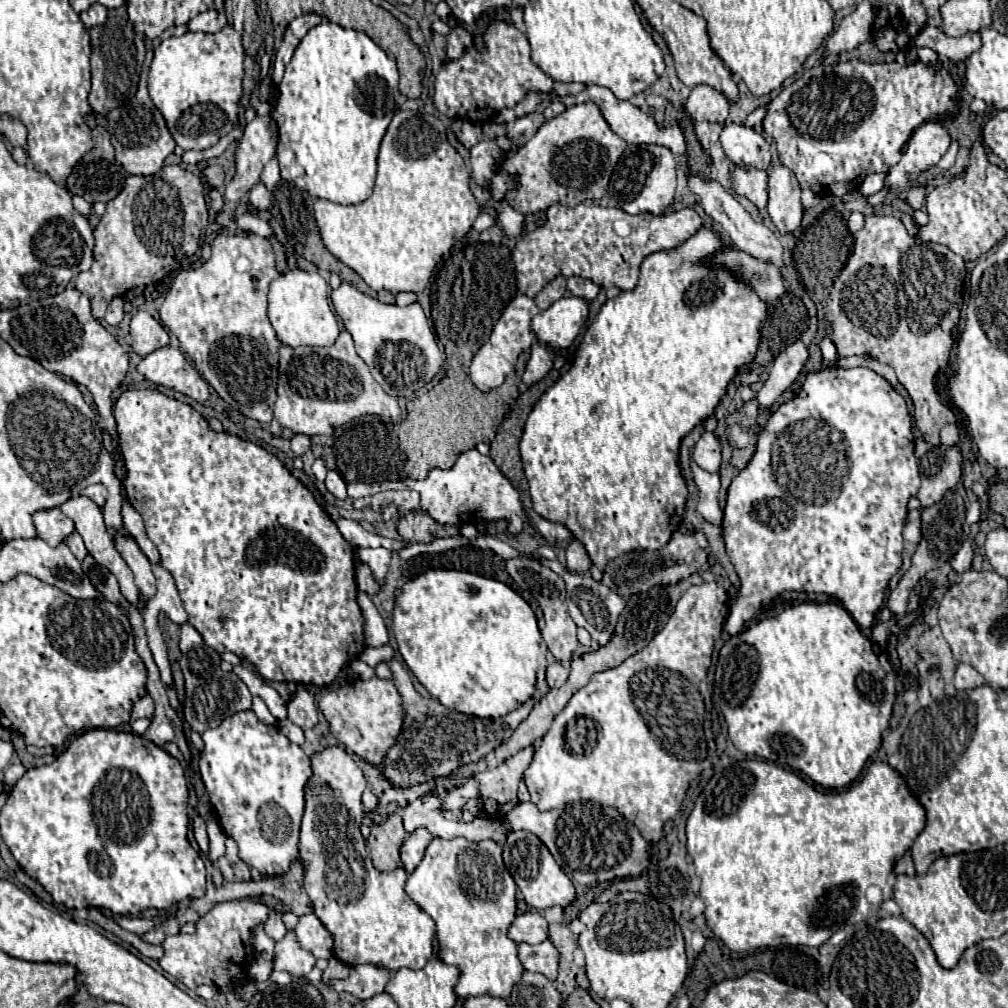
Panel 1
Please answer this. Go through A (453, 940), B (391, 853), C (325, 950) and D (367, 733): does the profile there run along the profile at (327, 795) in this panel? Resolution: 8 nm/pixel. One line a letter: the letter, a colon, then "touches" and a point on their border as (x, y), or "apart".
A: touches (419, 906)
B: touches (372, 861)
C: touches (327, 929)
D: touches (346, 751)

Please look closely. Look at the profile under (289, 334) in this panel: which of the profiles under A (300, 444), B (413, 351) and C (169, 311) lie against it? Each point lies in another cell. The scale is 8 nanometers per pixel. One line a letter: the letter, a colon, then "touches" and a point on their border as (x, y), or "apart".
A: apart
B: touches (331, 304)
C: touches (267, 311)

